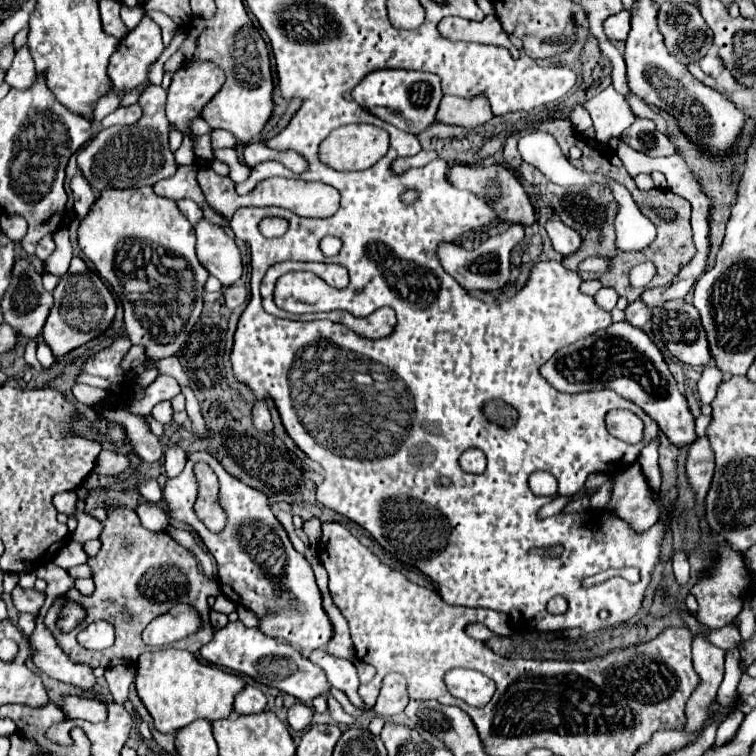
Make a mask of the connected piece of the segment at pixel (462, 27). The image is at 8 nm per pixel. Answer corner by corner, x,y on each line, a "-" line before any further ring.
487,15
483,21
469,21
469,19
461,19
461,17
445,17
437,25
437,29
449,41
471,41
471,43
507,47
515,59
519,57
519,49
511,45
509,35
501,29
497,17
493,17
493,15

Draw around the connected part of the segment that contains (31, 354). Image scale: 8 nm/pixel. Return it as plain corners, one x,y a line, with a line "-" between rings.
36,338
30,339
25,348
24,359
27,364
32,365
32,367
34,367
36,370
43,371
44,370
43,367
36,358
36,348
37,348

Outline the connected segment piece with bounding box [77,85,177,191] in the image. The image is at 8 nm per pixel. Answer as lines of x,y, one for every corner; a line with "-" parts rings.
147,85
139,95
139,105
143,109
143,117
131,127
111,127
101,129
85,149
77,153
77,165
83,177
97,191
105,189
127,189
139,187
139,179
143,185
153,185
161,179
175,175
177,161
169,149
169,121
165,117
165,89

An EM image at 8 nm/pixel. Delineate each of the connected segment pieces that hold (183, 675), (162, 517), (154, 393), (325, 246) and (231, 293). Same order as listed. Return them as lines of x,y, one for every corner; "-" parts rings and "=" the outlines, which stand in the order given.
179,649
145,653
136,662
136,670
137,694
155,719
155,729
161,733
177,731
195,719
215,721
229,717
235,695
245,687
241,675
217,669
215,665
203,665
195,655
=
139,505
135,511
137,511
137,515
139,515
145,529
149,529
149,531
167,531
169,521
167,521
165,511
159,505
=
161,375
149,387
145,387
145,397
141,401
120,400
117,406
137,415
149,415
151,409
161,401
171,401
175,395
181,393
181,387
175,383
173,377
=
325,237
325,239
321,241
321,251
325,253
325,257
337,255
339,249
341,249
341,241
339,241
337,237
=
233,285
233,287
225,287
223,295
227,299
227,307
235,309
239,305
243,305
247,301
247,289
243,285

